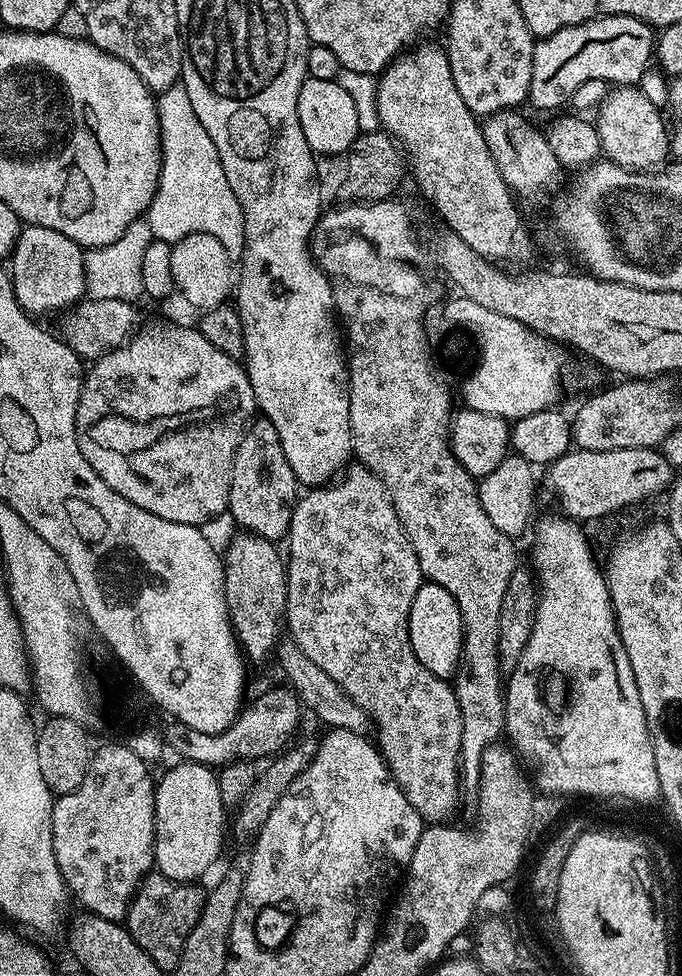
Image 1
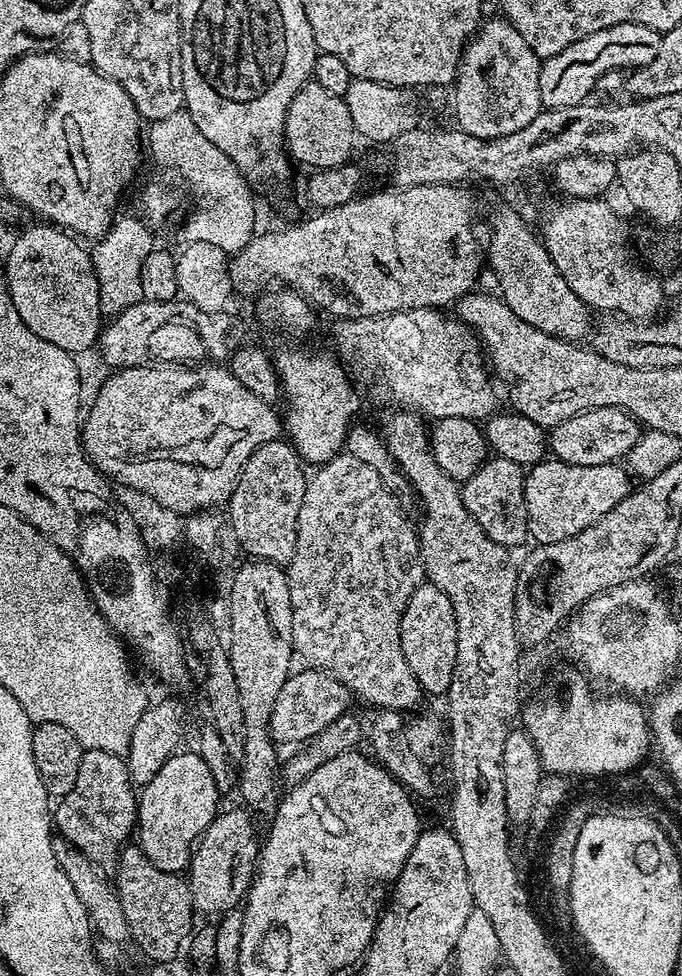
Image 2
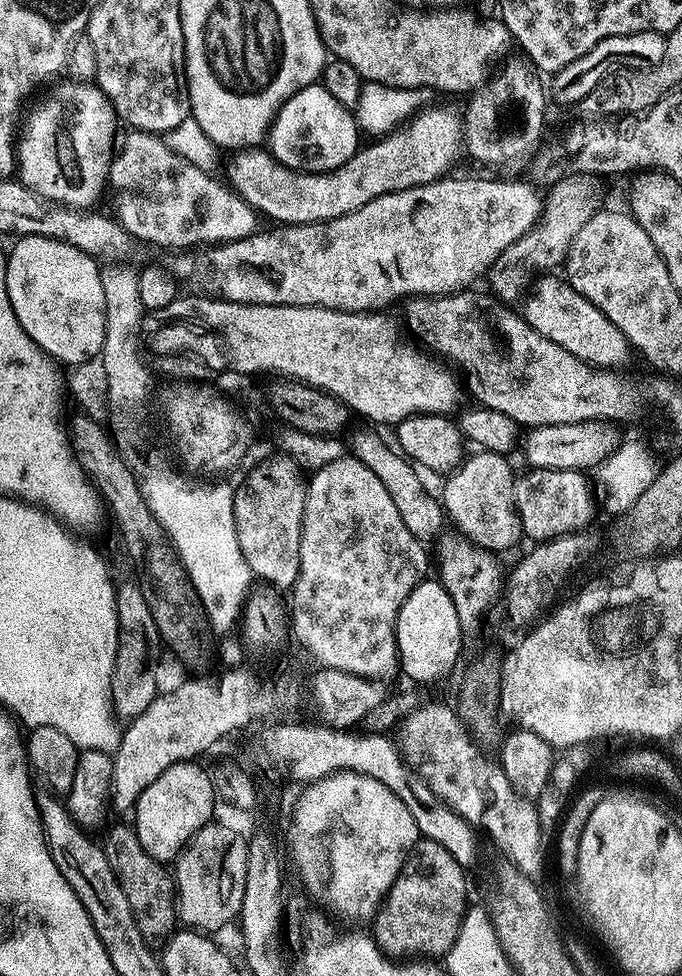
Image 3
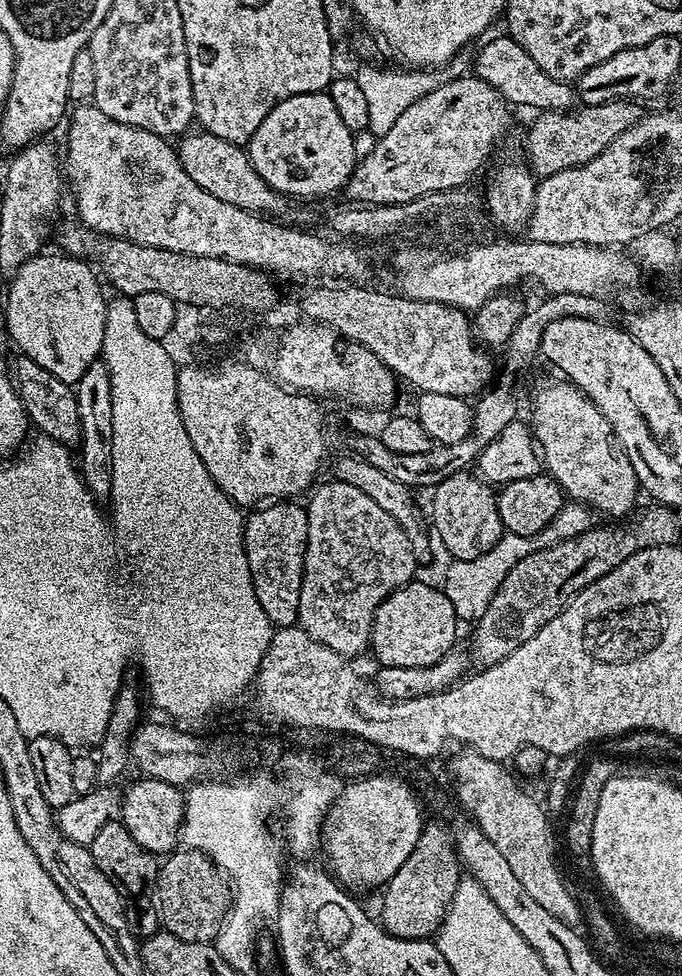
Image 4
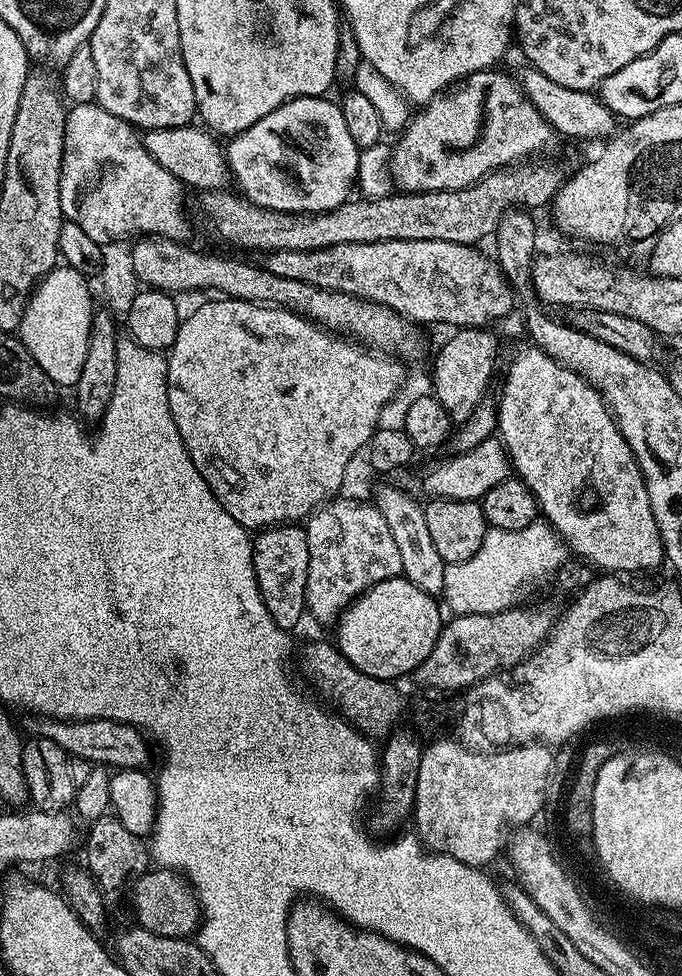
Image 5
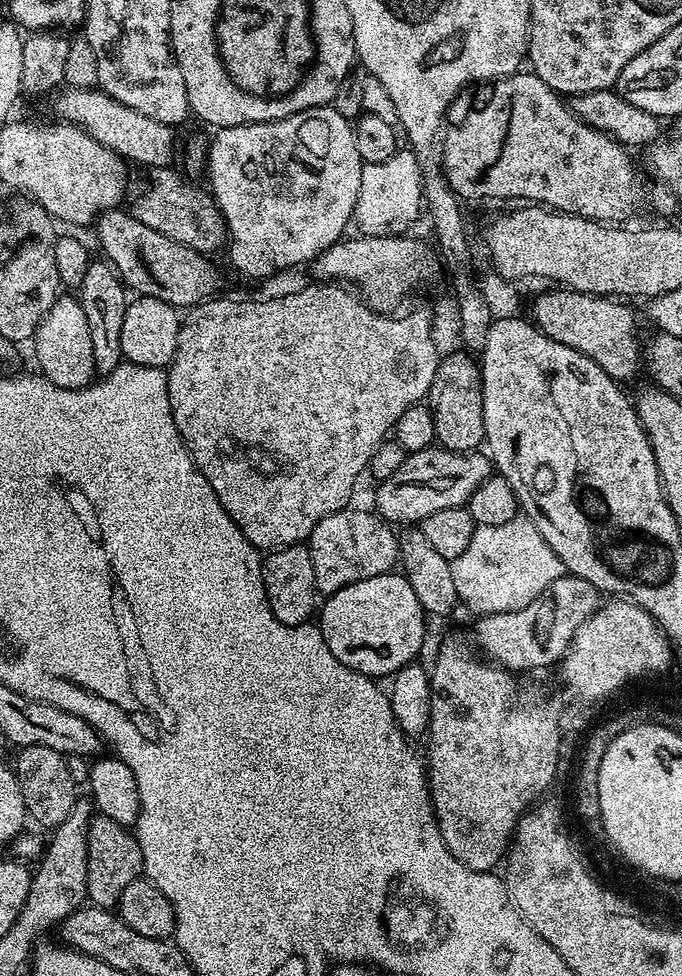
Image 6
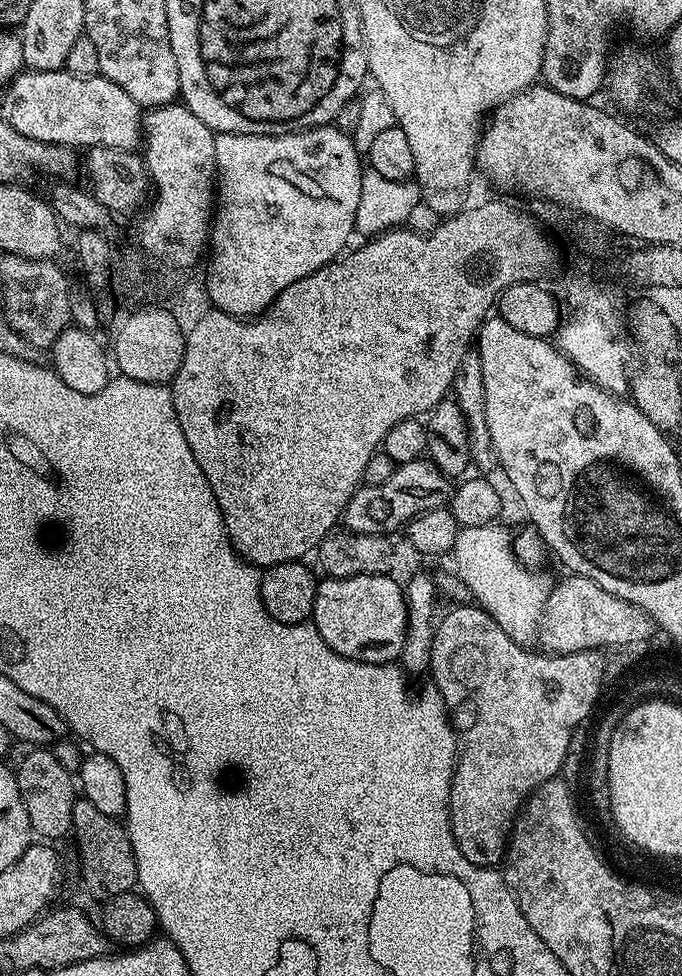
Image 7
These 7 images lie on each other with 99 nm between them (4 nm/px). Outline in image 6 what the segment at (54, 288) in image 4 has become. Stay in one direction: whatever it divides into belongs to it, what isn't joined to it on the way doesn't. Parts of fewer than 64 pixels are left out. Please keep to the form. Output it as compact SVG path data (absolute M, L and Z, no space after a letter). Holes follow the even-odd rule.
M61 298L48 312L43 324L34 337L36 344L36 360L40 363L39 371L51 384L63 388L87 388L97 375L93 343L90 338L89 323L79 299Z

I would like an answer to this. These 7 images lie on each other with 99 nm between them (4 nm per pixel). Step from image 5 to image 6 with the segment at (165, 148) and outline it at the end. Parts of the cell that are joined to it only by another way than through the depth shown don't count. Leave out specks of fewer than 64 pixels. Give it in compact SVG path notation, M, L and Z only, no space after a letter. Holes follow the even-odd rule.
M65 87L56 98L56 112L61 121L78 125L86 130L86 134L102 142L102 146L124 157L125 161L133 165L145 164L145 169L148 170L166 168L173 163L172 155L176 152L173 125L154 122L154 118L146 118L138 114L138 110L130 110L130 106L122 106L122 102L110 98L96 88Z

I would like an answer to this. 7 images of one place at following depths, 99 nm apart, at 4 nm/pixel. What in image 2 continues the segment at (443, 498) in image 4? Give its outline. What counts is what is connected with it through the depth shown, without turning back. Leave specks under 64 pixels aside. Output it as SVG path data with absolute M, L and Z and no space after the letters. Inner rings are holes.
M494 456L486 460L479 471L461 487L463 504L468 513L486 530L488 537L509 550L516 550L530 536L526 514L525 475L520 464Z

